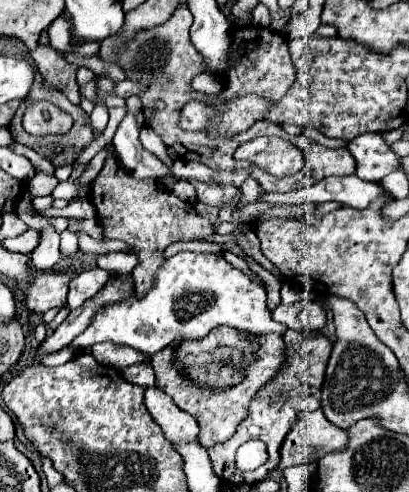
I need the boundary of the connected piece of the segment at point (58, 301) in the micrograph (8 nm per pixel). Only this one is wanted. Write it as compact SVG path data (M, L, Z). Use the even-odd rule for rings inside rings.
M64 270L64 272L36 272L26 296L24 304L30 312L44 314L50 308L62 308L66 306L66 294L68 284L74 278L76 270Z

